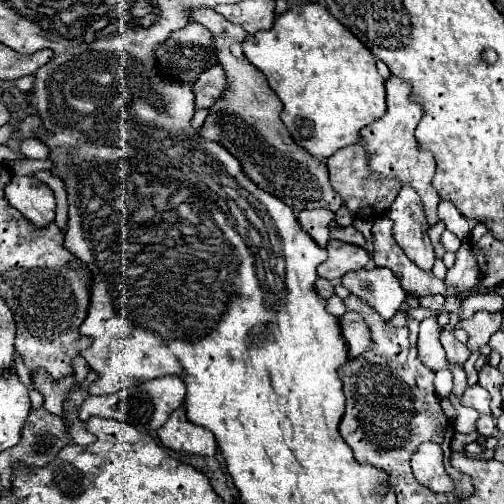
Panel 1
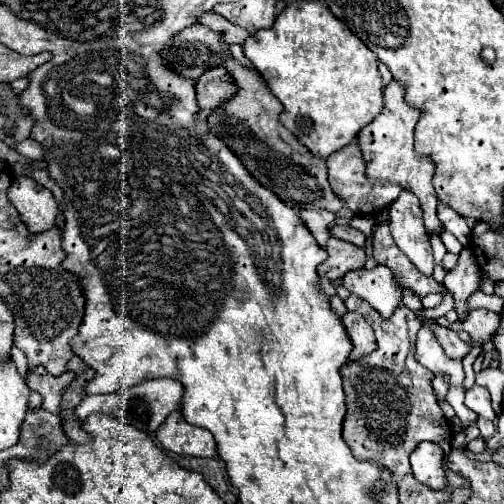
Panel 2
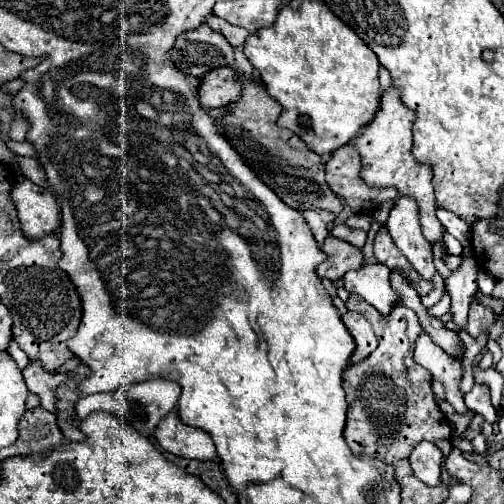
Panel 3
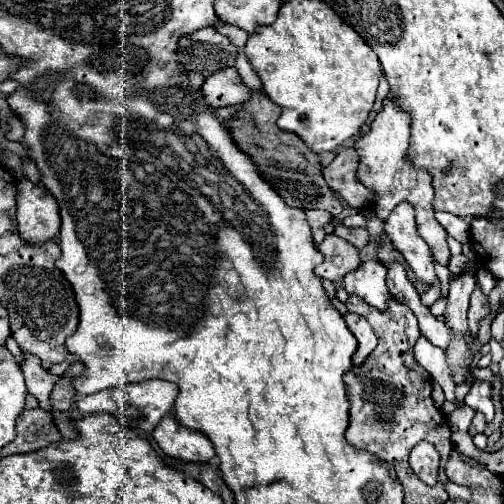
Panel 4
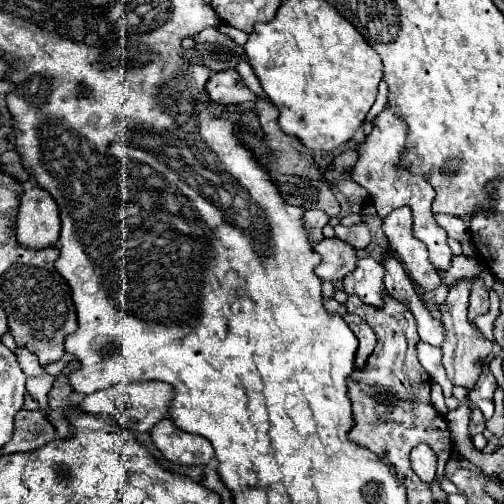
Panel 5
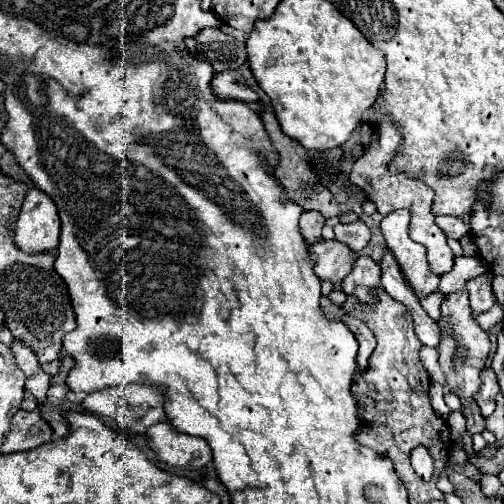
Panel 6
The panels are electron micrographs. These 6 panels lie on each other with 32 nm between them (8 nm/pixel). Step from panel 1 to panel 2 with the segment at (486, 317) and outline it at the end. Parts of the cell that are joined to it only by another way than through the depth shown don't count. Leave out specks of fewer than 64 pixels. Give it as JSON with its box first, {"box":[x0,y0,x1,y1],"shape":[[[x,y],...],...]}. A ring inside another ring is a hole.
{"box":[436,308,500,344],"shape":[[[476,308],[476,310],[470,310],[470,314],[468,314],[468,318],[464,322],[451,323],[445,320],[445,316],[436,321],[441,326],[454,331],[466,330],[470,334],[472,342],[478,344],[478,342],[488,342],[490,340],[492,332],[500,326],[500,314],[484,310],[484,308]]]}

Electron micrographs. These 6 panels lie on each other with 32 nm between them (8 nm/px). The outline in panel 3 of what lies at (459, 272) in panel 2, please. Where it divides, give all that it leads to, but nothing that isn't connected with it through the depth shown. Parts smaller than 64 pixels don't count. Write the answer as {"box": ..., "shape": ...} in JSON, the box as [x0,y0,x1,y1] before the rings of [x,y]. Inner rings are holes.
{"box":[446,256,478,332],"shape":[[[464,256],[464,262],[460,264],[460,268],[446,280],[446,290],[452,298],[448,312],[452,314],[456,332],[464,330],[464,326],[466,326],[466,316],[468,316],[468,308],[472,302],[472,294],[478,290],[476,278],[478,278],[476,260],[470,256]]]}

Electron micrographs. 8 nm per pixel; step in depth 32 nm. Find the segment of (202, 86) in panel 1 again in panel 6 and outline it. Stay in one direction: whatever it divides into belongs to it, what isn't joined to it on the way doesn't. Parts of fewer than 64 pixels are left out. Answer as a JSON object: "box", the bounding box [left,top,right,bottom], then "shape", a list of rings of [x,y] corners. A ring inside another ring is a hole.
{"box":[212,70,258,102],"shape":[[[226,70],[214,74],[212,88],[216,90],[216,96],[222,96],[226,100],[258,102],[258,94],[246,84],[244,76],[238,70]]]}

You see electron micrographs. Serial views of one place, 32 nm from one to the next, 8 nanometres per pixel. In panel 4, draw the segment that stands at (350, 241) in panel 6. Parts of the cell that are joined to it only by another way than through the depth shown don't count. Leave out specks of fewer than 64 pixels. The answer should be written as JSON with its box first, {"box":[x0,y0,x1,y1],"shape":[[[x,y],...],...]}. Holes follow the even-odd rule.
{"box":[334,224,370,250],"shape":[[[338,224],[338,226],[336,226],[336,230],[334,230],[334,234],[336,234],[336,236],[340,236],[342,240],[350,242],[350,244],[352,244],[352,246],[356,246],[358,250],[360,250],[360,248],[364,248],[364,246],[368,244],[368,240],[370,240],[370,234],[368,234],[368,230],[366,230],[366,228],[346,228],[346,226]]]}

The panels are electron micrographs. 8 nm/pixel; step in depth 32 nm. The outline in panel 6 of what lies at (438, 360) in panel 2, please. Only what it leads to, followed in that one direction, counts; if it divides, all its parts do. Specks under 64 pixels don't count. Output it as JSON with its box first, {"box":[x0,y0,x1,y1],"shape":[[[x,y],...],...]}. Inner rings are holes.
{"box":[420,346,450,392],"shape":[[[422,346],[422,350],[420,350],[420,360],[422,360],[424,368],[428,370],[428,374],[432,376],[432,380],[444,384],[444,390],[450,392],[450,388],[448,388],[448,384],[446,384],[446,380],[444,380],[444,372],[442,372],[440,366],[438,366],[438,350],[436,350],[436,348],[428,348],[428,346]]]}

